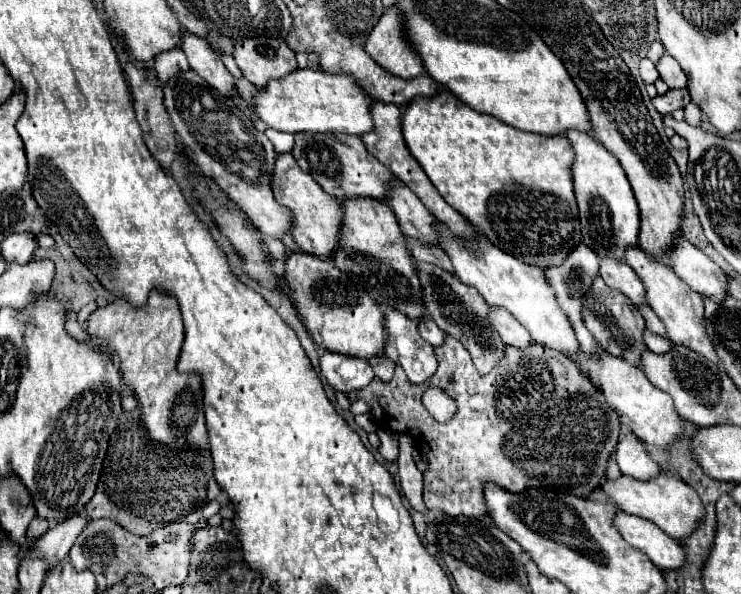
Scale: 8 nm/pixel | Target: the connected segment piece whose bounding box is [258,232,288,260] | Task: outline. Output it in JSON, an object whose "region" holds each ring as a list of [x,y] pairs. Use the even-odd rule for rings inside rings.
{"region":[[[258,232],[258,236],[260,236],[260,240],[264,242],[268,254],[270,254],[274,260],[284,260],[282,256],[284,256],[288,250],[284,248],[284,244],[282,244],[280,240],[274,240],[272,236],[266,236],[266,234],[262,234],[262,232]]]}

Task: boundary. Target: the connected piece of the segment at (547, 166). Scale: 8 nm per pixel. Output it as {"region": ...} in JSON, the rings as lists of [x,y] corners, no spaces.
{"region":[[[444,90],[428,98],[418,96],[418,100],[412,100],[402,112],[404,142],[434,188],[452,208],[486,234],[494,246],[514,258],[520,258],[522,252],[552,252],[554,258],[566,258],[572,246],[580,242],[578,208],[570,180],[574,150],[568,138],[516,130],[494,116],[474,112],[456,96],[448,94],[450,92]]]}

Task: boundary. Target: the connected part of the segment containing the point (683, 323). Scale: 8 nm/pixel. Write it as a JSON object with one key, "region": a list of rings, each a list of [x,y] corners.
{"region":[[[630,246],[624,252],[624,262],[634,268],[634,272],[638,274],[638,278],[644,284],[646,290],[646,300],[652,306],[652,310],[658,314],[658,318],[664,322],[666,326],[666,336],[672,344],[682,344],[688,346],[690,350],[702,354],[708,360],[718,362],[716,354],[714,354],[714,344],[708,338],[702,318],[704,318],[704,306],[702,306],[702,296],[698,296],[684,280],[680,280],[672,268],[668,264],[662,264],[658,260],[654,260],[652,256],[648,256],[646,252],[642,252],[642,248],[638,246]]]}

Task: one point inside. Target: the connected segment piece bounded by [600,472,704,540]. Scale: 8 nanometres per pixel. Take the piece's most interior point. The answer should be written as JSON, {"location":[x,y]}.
{"location":[669,502]}

